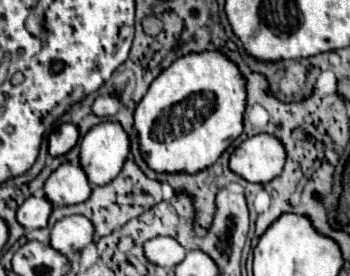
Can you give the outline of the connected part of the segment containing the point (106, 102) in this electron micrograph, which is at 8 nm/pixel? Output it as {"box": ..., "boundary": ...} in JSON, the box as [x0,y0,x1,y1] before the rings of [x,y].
{"box":[91,96,121,116],"boundary":[[[99,96],[93,102],[91,114],[95,114],[95,116],[113,116],[119,110],[119,106],[121,104],[119,104],[119,100],[115,96]]]}

